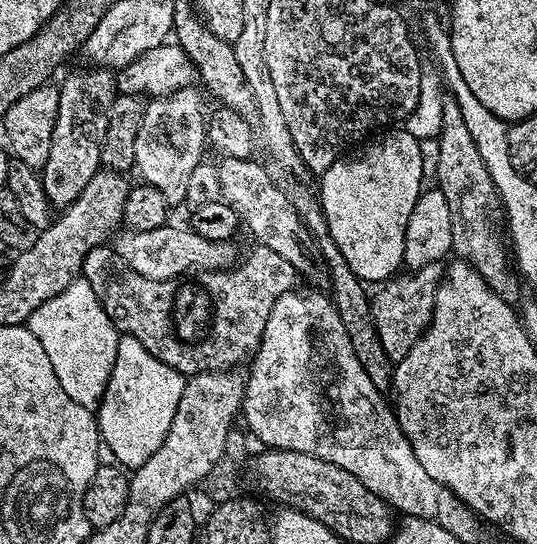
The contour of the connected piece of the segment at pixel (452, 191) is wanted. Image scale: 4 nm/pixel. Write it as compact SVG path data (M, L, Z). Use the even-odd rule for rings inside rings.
M447 102L443 105L443 117L439 127L438 140L440 153L437 155L437 164L433 169L433 175L437 179L437 187L445 194L449 202L449 218L453 218L453 252L456 257L462 258L476 268L485 278L485 282L493 291L504 298L511 298L515 292L515 276L512 265L509 263L509 252L503 249L503 240L499 232L491 223L495 220L495 211L500 211L499 194L495 190L493 178L489 178L489 172L485 162L481 162L481 156L477 154L477 146L473 146L473 136L469 134L469 128L465 126L463 115L454 103Z

